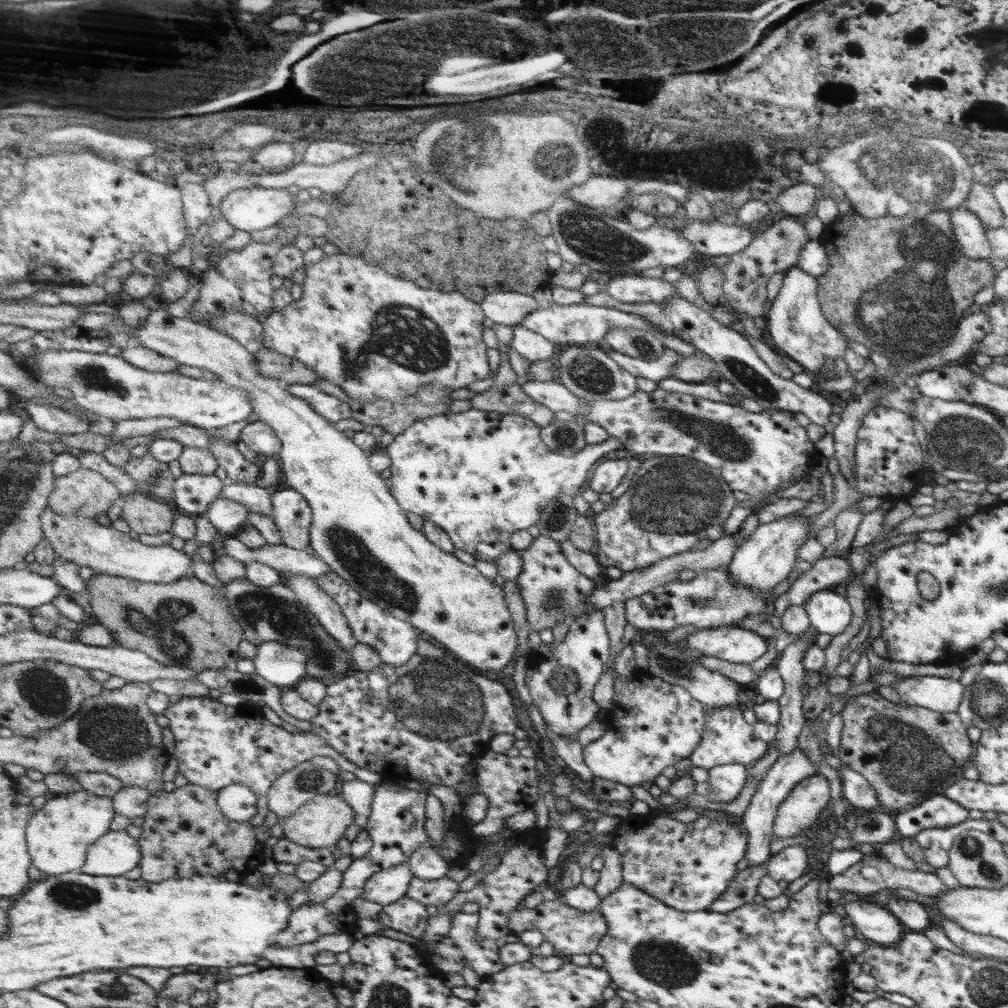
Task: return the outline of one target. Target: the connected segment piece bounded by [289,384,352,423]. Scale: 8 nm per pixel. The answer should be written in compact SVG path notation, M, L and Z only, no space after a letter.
M292 384L289 390L295 395L306 399L316 411L327 417L333 423L352 418L352 406L338 396L318 390L316 386L308 384Z

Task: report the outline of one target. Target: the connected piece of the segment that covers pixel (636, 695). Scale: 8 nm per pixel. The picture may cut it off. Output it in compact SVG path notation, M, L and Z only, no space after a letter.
M638 669L628 676L628 680L620 680L620 674L617 674L616 700L611 711L616 718L607 722L610 730L584 748L584 760L596 777L614 780L628 787L641 786L642 782L654 783L669 766L674 766L676 762L684 759L691 759L703 743L707 714L704 703L687 688L670 684L651 675L649 671Z

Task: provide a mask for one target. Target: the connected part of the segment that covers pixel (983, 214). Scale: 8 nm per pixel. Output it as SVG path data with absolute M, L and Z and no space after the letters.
M973 183L963 207L989 228L1000 228L1004 223L1004 214L988 186Z

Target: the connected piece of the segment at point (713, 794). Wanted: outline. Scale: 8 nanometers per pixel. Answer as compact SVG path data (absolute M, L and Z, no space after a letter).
M726 764L713 767L708 772L708 800L712 802L734 801L747 782L748 767Z

